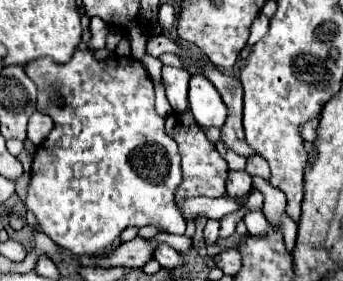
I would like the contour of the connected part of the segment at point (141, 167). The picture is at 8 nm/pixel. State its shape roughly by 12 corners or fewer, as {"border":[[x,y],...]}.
{"border":[[133,59],[25,65],[55,127],[27,209],[103,255],[183,235],[181,157]]}

